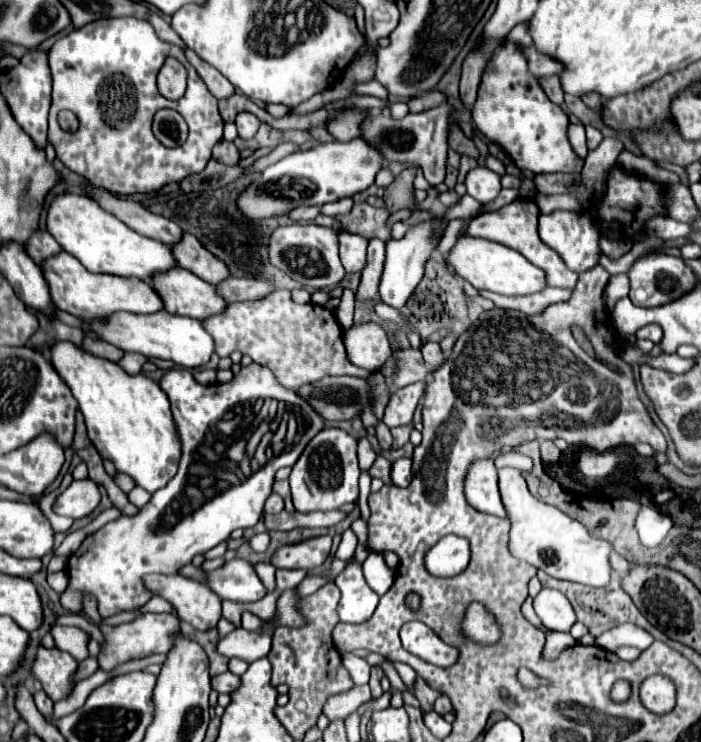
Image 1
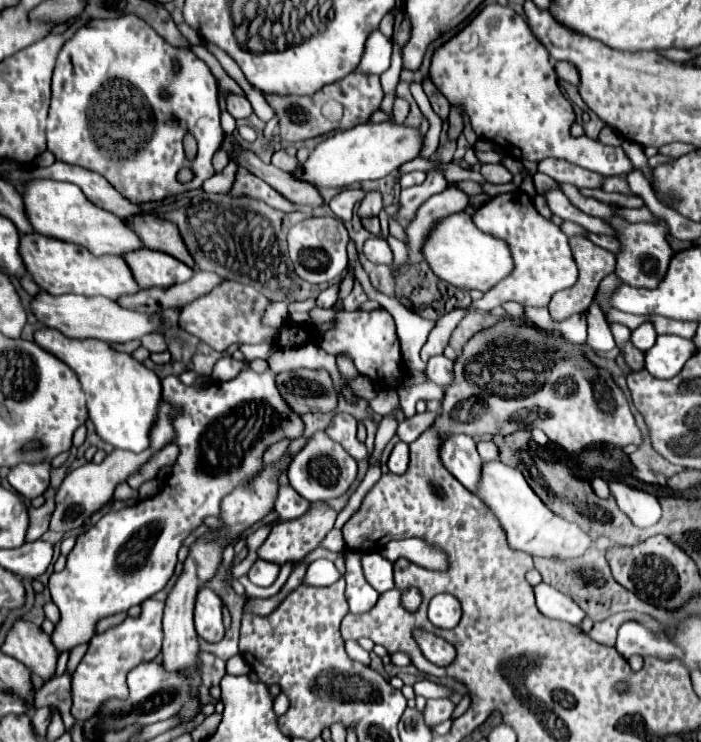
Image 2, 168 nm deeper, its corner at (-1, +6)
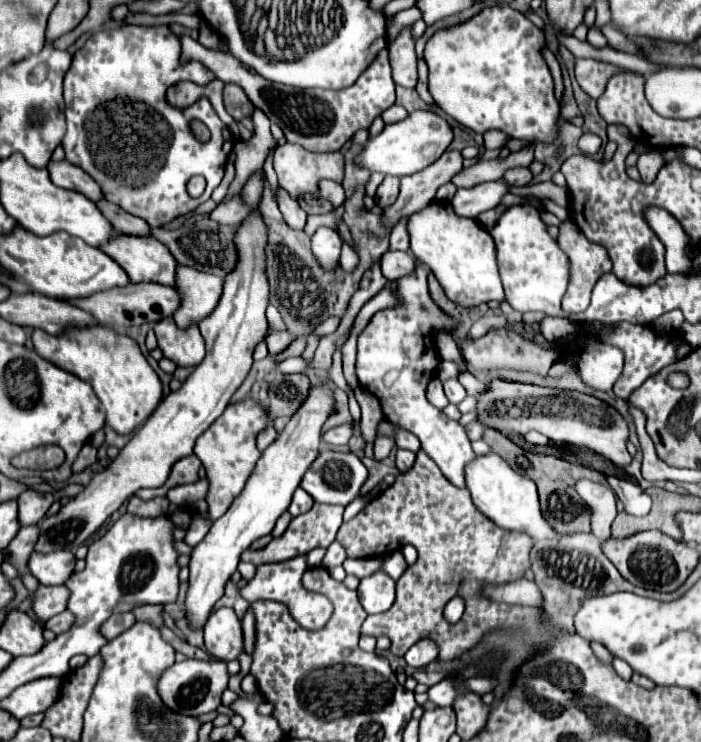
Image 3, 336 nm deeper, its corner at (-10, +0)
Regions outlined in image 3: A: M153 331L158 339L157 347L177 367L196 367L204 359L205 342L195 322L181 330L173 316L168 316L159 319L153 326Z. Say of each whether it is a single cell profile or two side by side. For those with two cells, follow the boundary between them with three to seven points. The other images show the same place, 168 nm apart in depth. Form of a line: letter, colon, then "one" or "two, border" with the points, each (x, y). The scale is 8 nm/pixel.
A: one

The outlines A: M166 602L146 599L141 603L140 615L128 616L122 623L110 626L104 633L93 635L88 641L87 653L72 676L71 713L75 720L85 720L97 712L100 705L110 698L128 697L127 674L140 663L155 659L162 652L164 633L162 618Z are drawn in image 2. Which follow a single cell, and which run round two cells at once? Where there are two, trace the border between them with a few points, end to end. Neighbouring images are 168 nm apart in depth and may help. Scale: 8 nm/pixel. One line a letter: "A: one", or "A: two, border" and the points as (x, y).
A: one

